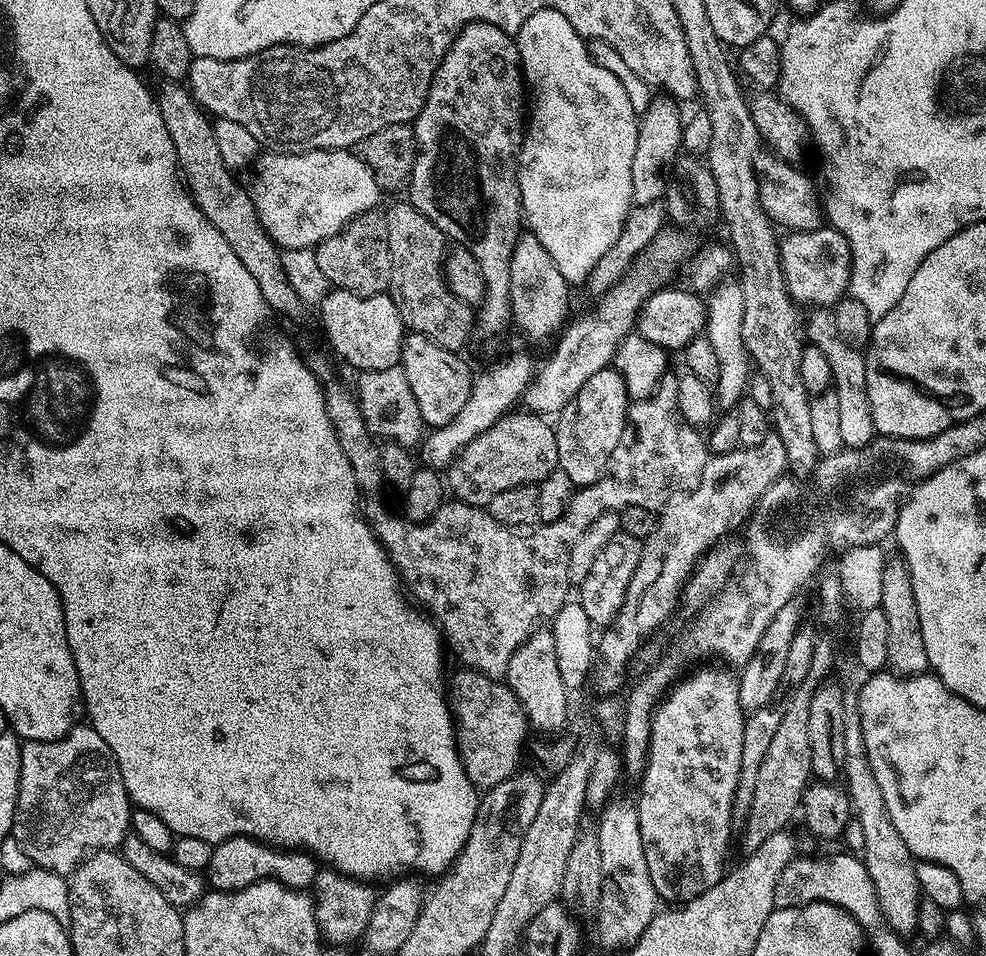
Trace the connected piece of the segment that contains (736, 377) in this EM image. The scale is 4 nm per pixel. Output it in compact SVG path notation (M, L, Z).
M724 282L713 288L706 300L708 309L706 334L710 338L710 343L714 345L714 355L718 358L718 382L714 385L714 391L717 405L724 410L735 409L740 401L745 399L748 382L754 372L742 338L742 314L744 313L742 290L739 283L728 283Z

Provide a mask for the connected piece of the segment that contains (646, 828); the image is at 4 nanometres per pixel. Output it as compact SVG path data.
M727 667L700 668L697 672L681 675L668 689L663 700L656 705L656 711L652 714L652 729L650 730L650 742L648 743L648 760L644 763L644 771L639 777L640 797L635 797L634 803L638 810L638 830L642 834L642 850L646 850L646 870L650 870L650 882L654 882L654 890L664 902L683 902L698 898L698 894L706 894L710 886L714 886L724 877L728 860L728 842L733 841L732 807L738 790L738 778L742 770L742 730L746 714L738 702L737 677L732 676Z

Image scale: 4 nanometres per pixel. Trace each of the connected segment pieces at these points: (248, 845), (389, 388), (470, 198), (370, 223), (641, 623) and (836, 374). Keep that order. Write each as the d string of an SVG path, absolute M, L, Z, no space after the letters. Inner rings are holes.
M235 836L213 847L206 880L218 892L237 892L260 880L276 880L288 888L308 890L312 887L317 871L318 861L311 852L285 850L265 844L263 840L253 840L251 836Z
M397 366L362 372L355 378L354 395L360 402L362 418L373 436L384 442L392 441L405 446L416 446L423 441L426 425L418 408L418 401L414 398L414 390L410 390L410 382L406 382L403 368Z
M481 20L477 24L467 24L456 35L456 41L452 43L450 50L442 58L438 70L432 76L430 90L426 94L426 102L414 121L414 131L416 133L416 162L412 178L406 185L407 199L418 211L426 214L426 218L430 218L430 222L434 222L434 226L438 226L438 230L444 233L453 245L470 250L470 254L474 254L474 258L478 258L478 266L482 270L484 279L484 300L474 312L474 332L477 337L481 336L484 340L492 340L495 336L502 335L507 330L508 324L510 328L513 323L512 303L510 302L510 258L517 240L522 235L522 221L524 220L524 207L520 201L518 161L520 147L524 144L526 135L526 85L520 66L520 52L516 49L515 39L498 26L487 24Z
M373 210L354 218L338 234L326 238L315 249L318 267L326 274L332 288L350 290L359 296L378 296L387 293L392 259L388 245L386 216L383 211Z
M770 434L766 442L759 448L734 449L733 452L722 452L709 455L706 466L702 470L702 478L698 478L698 486L694 486L682 496L675 496L669 504L664 505L655 517L653 532L643 541L642 558L638 560L638 570L634 570L634 578L630 578L630 586L626 588L626 598L622 602L622 610L603 629L598 636L598 659L594 664L594 684L600 694L612 694L617 691L620 679L628 668L628 663L636 656L640 643L651 634L655 628L660 628L668 620L668 615L676 608L676 600L681 599L682 589L688 582L688 577L696 569L696 564L708 553L709 548L721 543L724 536L736 524L747 521L756 503L774 486L779 476L785 475L789 467L788 451L782 446L782 438Z
M812 310L808 316L808 336L806 332L806 340L811 347L822 350L822 354L826 354L826 362L830 362L830 370L832 371L832 379L834 381L834 403L838 406L839 433L842 434L842 444L844 448L862 448L865 444L873 439L874 429L872 426L872 415L870 414L870 394L866 394L866 362L864 361L864 352L859 349L850 347L846 342L842 342L842 334L838 334L838 322L836 321L835 311L832 310Z

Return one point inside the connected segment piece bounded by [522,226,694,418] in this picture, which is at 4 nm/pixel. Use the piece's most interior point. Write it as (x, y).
(590, 344)

